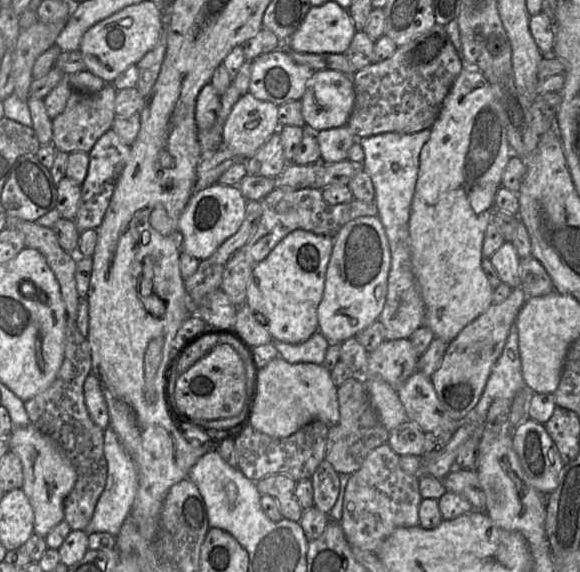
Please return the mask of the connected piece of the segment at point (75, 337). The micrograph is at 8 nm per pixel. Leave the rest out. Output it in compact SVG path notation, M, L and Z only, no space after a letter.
M67 318L64 360L53 383L44 391L24 402L30 422L52 439L70 459L77 478L64 500L64 520L72 530L85 531L107 480L107 461L104 454L104 430L96 425L87 410L83 386L91 373L89 342L77 327L77 319Z

